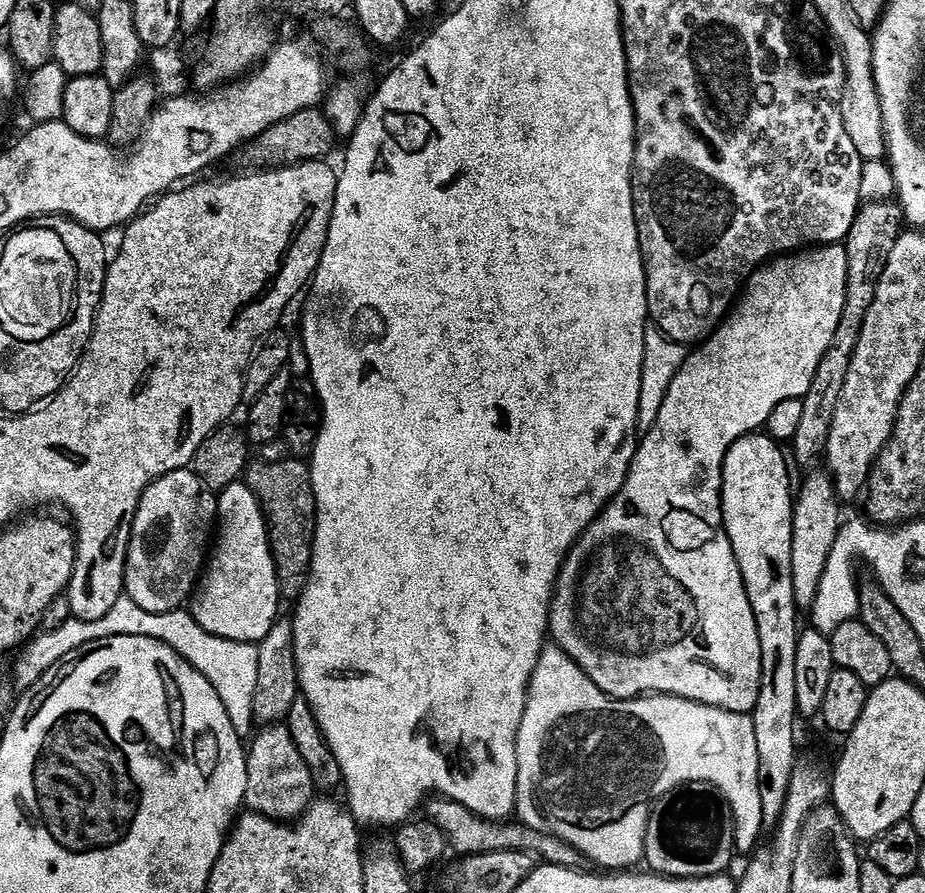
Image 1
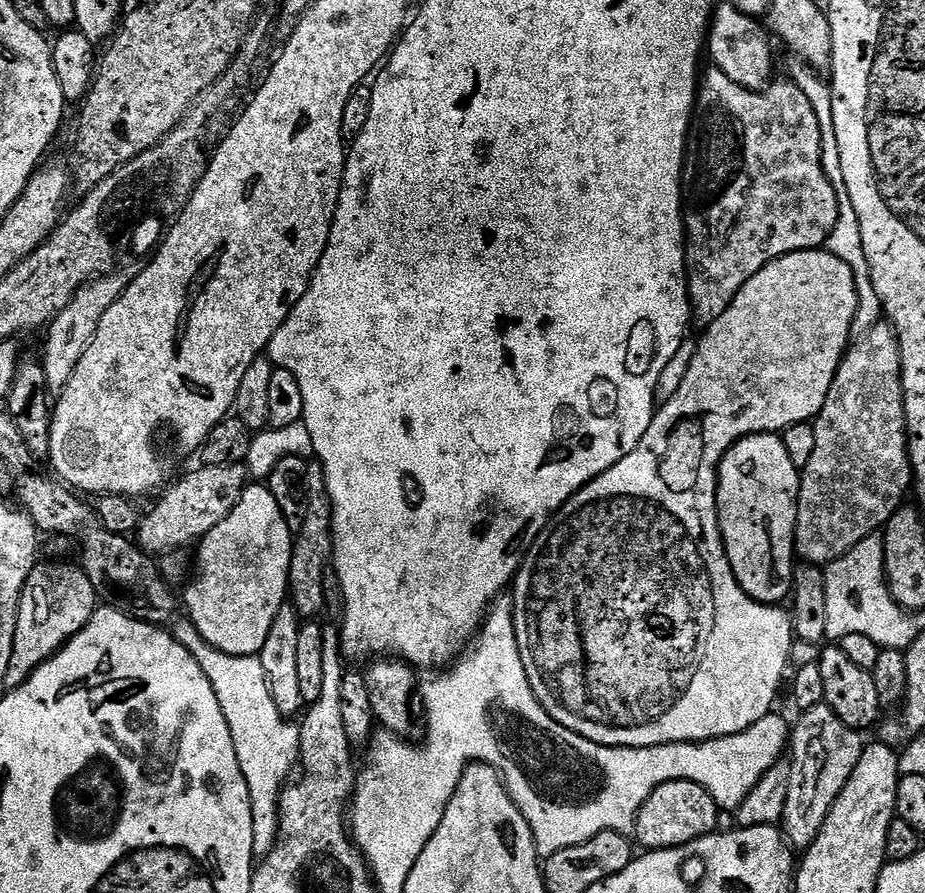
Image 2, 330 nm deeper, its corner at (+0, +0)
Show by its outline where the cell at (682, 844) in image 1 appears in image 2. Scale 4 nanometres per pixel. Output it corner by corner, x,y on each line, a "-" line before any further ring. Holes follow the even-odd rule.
671,780
650,798
642,806
642,810
636,815
636,827
634,840
641,849
655,850
658,848
681,848
684,844
694,842
703,836
711,836
717,831
716,818
718,809
714,798
702,786
685,780
-
640,843
640,844
639,844

